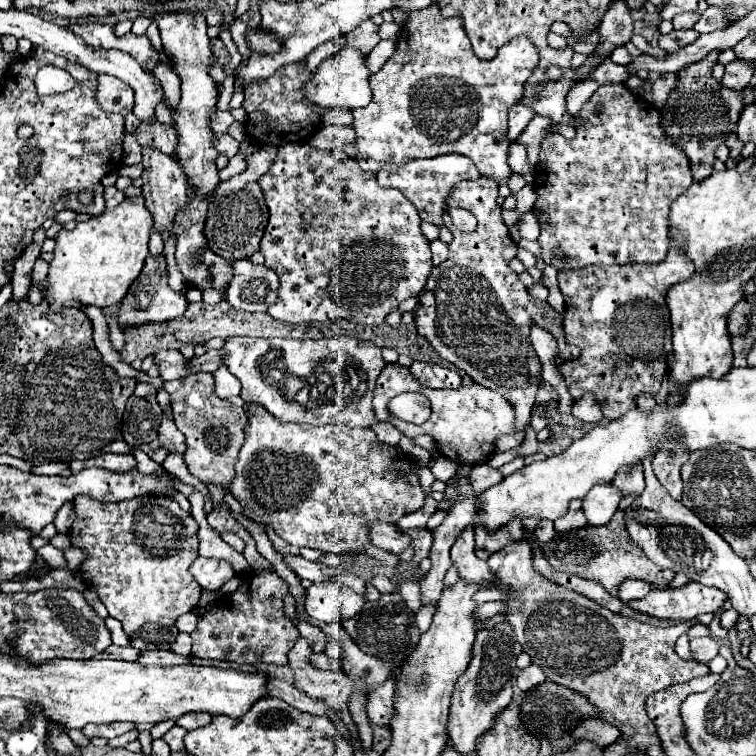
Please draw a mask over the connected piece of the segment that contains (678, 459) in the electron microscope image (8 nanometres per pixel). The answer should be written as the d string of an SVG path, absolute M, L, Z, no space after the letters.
M660 451L660 455L656 455L652 461L652 467L654 467L658 481L670 493L670 497L678 499L678 501L682 497L680 467L686 461L688 461L688 451Z

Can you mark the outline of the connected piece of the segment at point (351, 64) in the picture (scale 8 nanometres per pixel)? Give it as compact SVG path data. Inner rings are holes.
M342 47L338 53L334 53L330 59L318 65L318 71L310 81L304 83L304 95L310 103L320 105L324 109L328 107L346 107L356 109L370 103L372 91L368 87L368 69L366 69L366 57L358 49Z

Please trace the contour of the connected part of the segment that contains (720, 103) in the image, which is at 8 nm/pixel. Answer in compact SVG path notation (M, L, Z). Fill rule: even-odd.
M720 50L708 53L704 59L686 65L676 73L676 87L668 93L666 107L660 109L660 127L668 135L668 141L680 149L690 159L694 181L702 181L714 171L716 149L726 141L730 133L736 133L740 113L744 109L744 89L724 87L722 81L714 79L712 67Z

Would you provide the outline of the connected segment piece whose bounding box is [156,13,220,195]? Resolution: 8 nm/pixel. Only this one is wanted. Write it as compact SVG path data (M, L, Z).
M170 13L156 17L156 25L162 35L164 51L170 57L172 69L180 77L182 83L182 97L178 107L172 111L172 119L180 133L180 143L176 155L180 155L180 163L188 175L190 185L200 189L200 195L206 195L216 189L220 183L218 179L218 149L214 147L216 135L210 127L210 117L216 111L216 103L220 97L220 85L212 79L210 67L216 63L212 53L210 37L206 35L206 21L202 13Z

